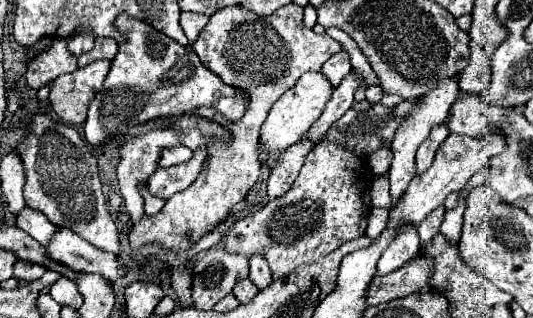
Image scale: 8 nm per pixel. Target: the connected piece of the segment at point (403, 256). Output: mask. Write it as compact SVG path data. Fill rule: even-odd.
M405 226L397 232L391 246L383 252L377 264L377 274L391 274L393 270L405 266L405 262L413 260L419 254L419 236L415 226Z

